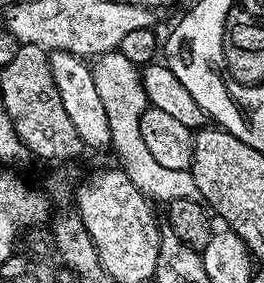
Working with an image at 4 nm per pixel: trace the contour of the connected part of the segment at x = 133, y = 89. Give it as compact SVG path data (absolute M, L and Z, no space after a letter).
M109 50L93 59L92 69L96 80L96 92L100 92L100 100L104 102L104 112L108 117L110 148L114 150L117 165L125 172L132 184L151 201L162 201L168 204L174 199L192 199L199 201L199 189L189 170L166 170L152 157L140 133L142 111L148 106L146 93L142 87L140 70L132 66L123 54L117 50Z

